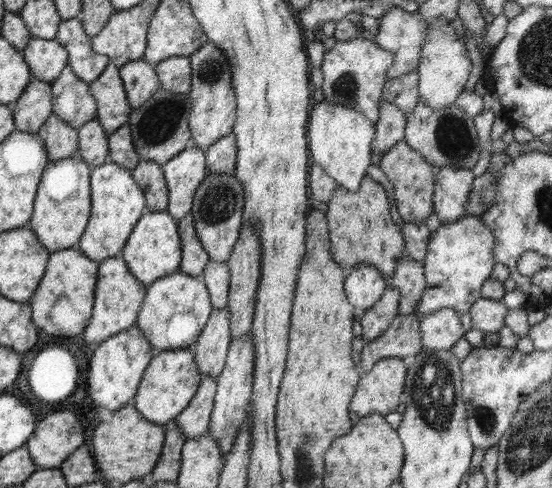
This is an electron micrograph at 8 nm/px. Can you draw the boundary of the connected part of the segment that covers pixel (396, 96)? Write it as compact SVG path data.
M407 72L393 79L388 79L383 86L383 98L395 104L404 113L414 110L420 100L418 90L419 74Z

